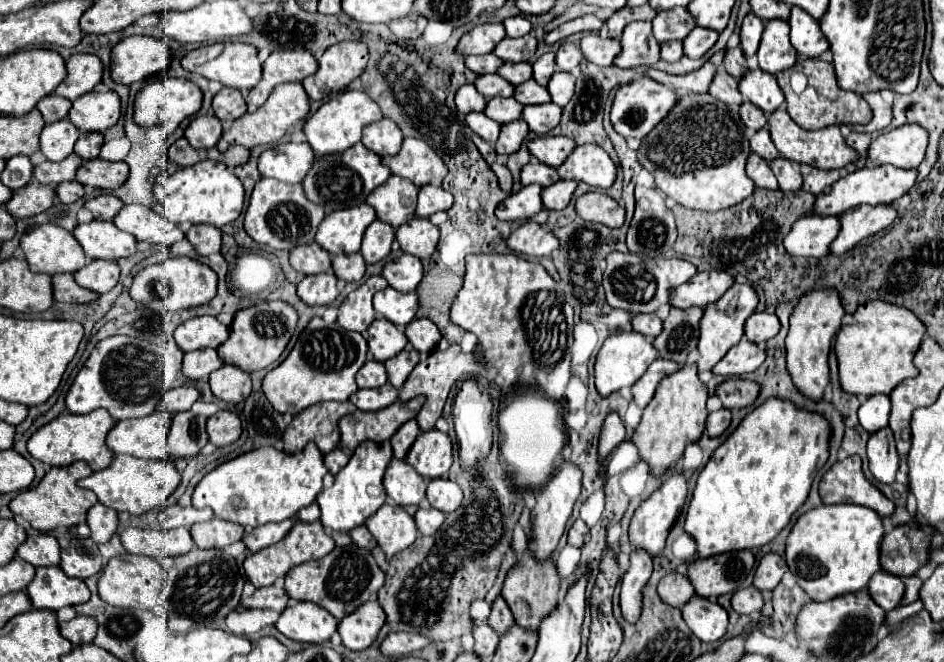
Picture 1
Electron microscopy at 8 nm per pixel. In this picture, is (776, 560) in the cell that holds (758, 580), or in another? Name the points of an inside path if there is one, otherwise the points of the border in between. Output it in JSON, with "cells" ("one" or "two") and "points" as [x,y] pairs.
{"cells":"one","points":[[762,576]]}

